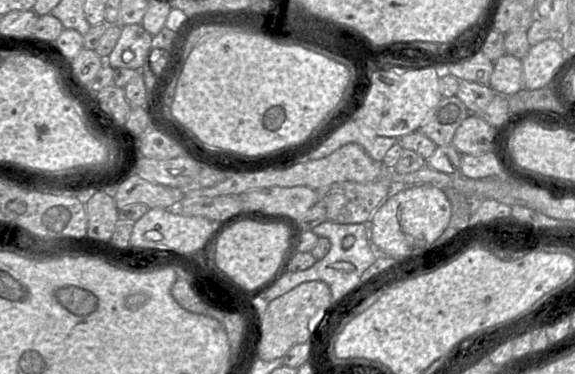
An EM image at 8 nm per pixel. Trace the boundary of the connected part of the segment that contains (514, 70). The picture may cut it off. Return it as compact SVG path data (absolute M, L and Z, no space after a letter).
M509 54L494 63L489 86L497 94L511 96L522 88L522 62Z

